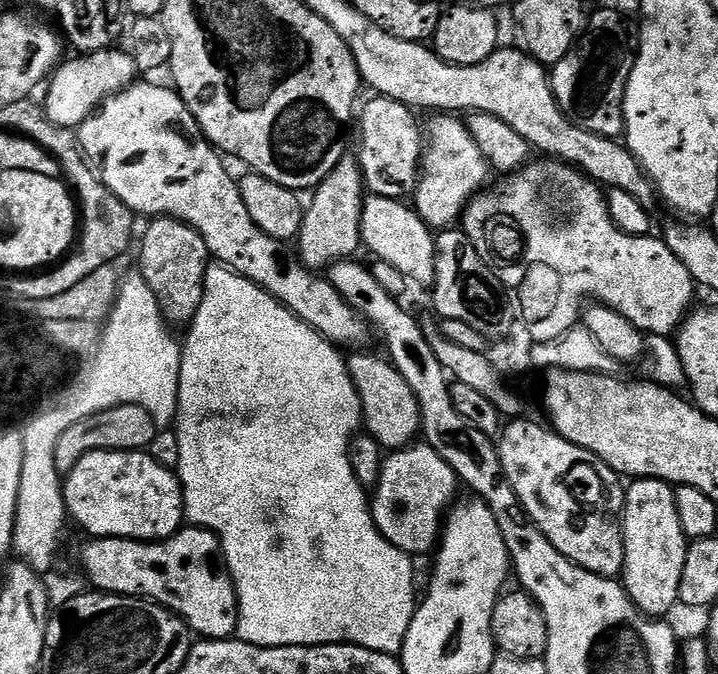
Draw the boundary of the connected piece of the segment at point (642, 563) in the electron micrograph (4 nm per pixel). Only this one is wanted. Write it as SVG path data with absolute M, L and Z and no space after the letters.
M636 478L627 485L624 493L624 570L622 583L626 594L638 606L638 610L649 618L667 617L672 607L677 607L682 586L682 566L686 566L686 554L690 543L678 522L676 488L664 480Z

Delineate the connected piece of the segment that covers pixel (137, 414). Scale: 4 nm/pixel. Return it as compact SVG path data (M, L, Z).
M123 404L110 410L102 410L93 416L87 416L82 422L74 422L62 438L52 448L54 466L61 474L66 474L86 458L91 452L143 452L154 442L158 429L154 418L142 410L142 406Z

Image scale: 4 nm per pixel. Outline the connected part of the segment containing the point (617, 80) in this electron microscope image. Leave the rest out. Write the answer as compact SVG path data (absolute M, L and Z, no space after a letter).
M604 8L601 12L591 13L586 27L580 34L579 40L562 58L556 63L550 72L552 92L560 109L564 111L572 123L582 130L590 130L599 136L620 138L624 135L624 91L628 85L628 79L632 73L632 67L636 61L638 44L634 39L634 28L628 25L628 20L620 12L612 8Z

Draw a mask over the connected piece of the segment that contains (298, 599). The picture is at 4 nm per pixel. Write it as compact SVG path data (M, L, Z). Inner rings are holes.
M223 266L209 267L206 278L204 279L202 306L198 306L198 314L193 318L187 332L188 337L183 337L182 340L178 406L176 407L176 418L174 421L174 431L178 438L178 475L180 486L184 489L184 515L189 525L197 528L206 528L209 532L213 532L220 540L220 551L224 553L224 564L228 567L228 572L232 575L232 581L236 587L235 639L245 640L248 644L262 646L263 648L314 648L318 644L357 644L375 652L384 652L388 656L396 656L404 649L406 630L410 630L410 622L414 618L418 607L415 600L418 581L412 577L413 557L409 556L407 552L395 548L376 528L376 523L370 511L369 493L360 485L358 478L354 478L354 470L350 470L348 447L352 445L353 436L361 431L364 411L360 405L360 395L354 386L352 375L348 373L348 361L342 355L341 349L337 345L331 344L326 337L318 335L310 325L303 324L292 311L285 308L283 304L279 304L264 288L259 288L257 284L250 282L245 276L240 275L239 272L233 272L232 269Z

